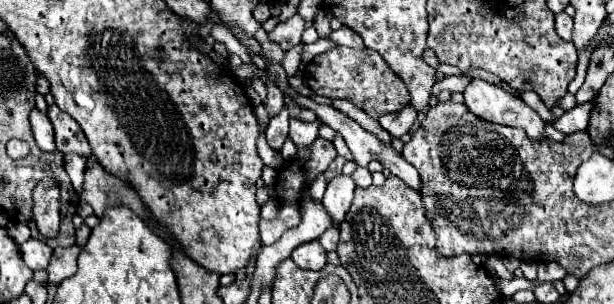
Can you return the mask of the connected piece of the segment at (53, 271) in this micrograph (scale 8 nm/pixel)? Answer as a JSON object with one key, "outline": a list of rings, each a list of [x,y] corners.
{"outline":[[[77,244],[69,246],[69,248],[57,248],[53,252],[51,264],[47,268],[49,282],[59,284],[61,280],[73,276],[77,272],[77,256],[79,256],[79,252],[81,252],[81,248]]]}

